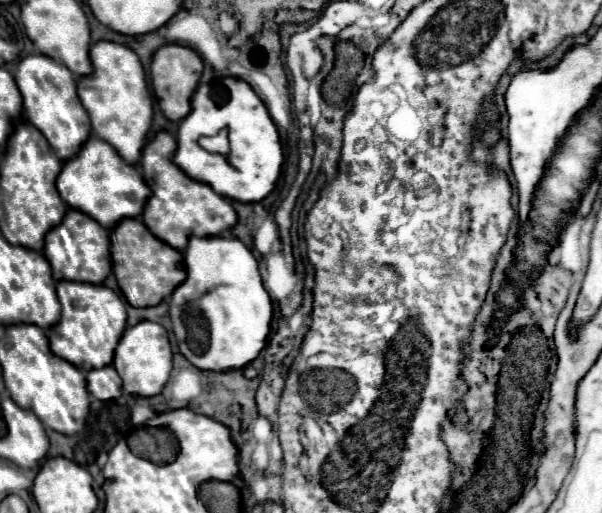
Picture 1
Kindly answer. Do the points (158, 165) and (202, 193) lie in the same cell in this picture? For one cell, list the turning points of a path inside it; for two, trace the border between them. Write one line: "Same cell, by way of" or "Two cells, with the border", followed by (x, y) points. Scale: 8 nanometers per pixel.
Same cell, by way of (173, 177)

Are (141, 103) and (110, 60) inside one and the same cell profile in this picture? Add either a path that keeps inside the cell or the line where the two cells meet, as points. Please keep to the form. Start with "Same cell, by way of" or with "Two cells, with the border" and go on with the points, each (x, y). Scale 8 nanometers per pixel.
Same cell, by way of (130, 98)

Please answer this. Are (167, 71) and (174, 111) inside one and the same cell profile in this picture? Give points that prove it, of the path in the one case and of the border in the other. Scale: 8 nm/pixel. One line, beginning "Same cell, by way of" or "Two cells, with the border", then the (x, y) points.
Same cell, by way of (174, 91)

